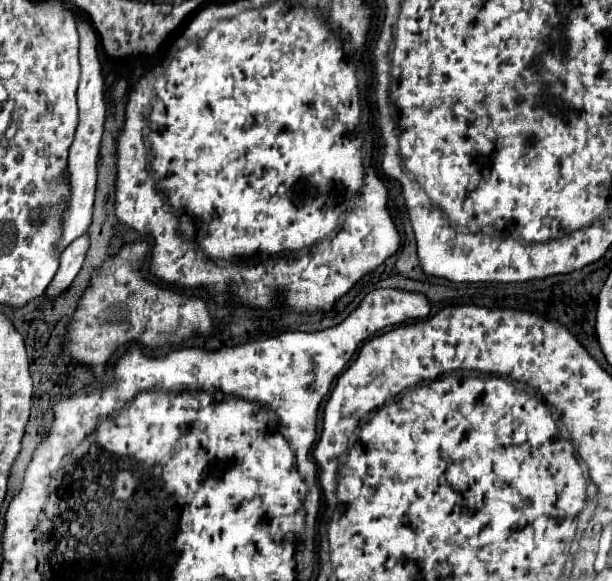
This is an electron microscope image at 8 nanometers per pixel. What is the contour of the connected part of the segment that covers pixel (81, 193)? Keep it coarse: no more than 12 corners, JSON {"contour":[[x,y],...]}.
{"contour":[[77,21],[79,127],[69,149],[71,201],[61,253],[91,225],[105,123],[93,27]]}

